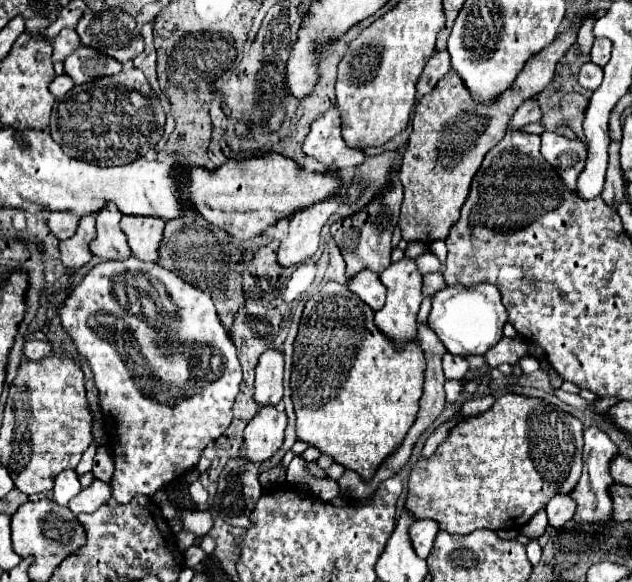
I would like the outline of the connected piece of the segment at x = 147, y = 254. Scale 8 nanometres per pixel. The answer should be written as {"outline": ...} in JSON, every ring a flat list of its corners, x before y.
{"outline":[[122,215,120,221,132,253,144,261,158,261,158,243,162,239,164,225,166,221,160,217,144,219,142,215]]}

